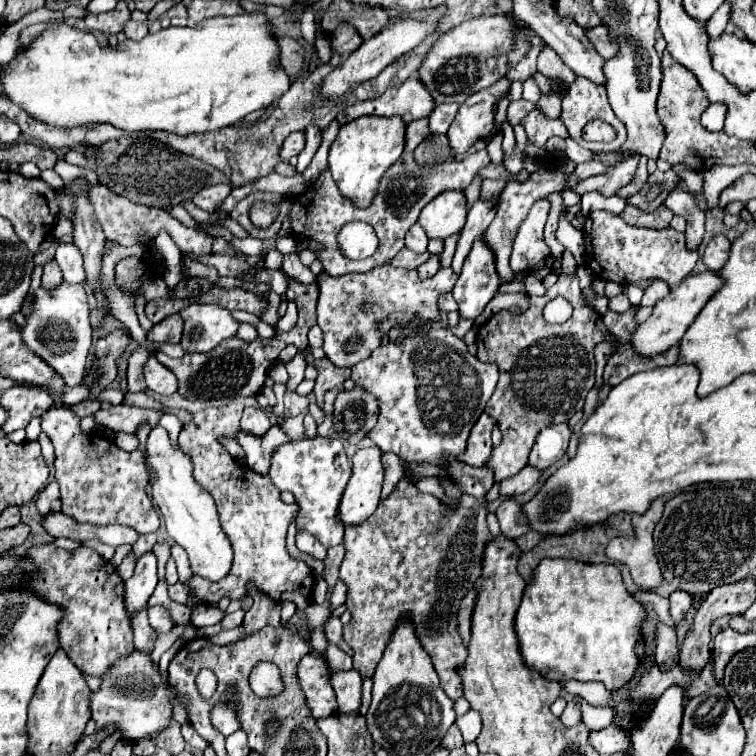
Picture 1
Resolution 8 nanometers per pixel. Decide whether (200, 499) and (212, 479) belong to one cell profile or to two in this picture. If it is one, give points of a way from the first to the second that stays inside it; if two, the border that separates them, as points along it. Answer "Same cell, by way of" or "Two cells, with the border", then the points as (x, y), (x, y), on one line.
Two cells, with the border (184, 452), (191, 457), (195, 480), (203, 488), (206, 488), (214, 498), (217, 512), (220, 514), (223, 532)

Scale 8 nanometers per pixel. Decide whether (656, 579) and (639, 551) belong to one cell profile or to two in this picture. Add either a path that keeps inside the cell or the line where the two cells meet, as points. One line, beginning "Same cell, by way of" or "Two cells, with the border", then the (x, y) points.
Same cell, by way of (643, 567)

